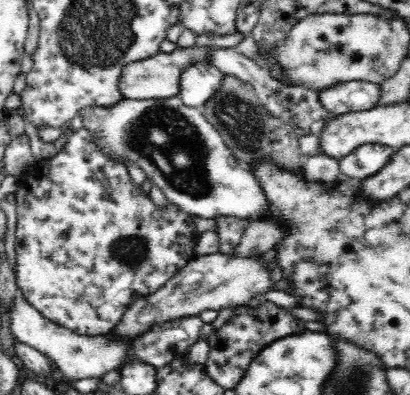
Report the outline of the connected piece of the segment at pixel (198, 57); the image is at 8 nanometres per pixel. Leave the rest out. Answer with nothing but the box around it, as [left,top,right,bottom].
[119,47,208,99]

